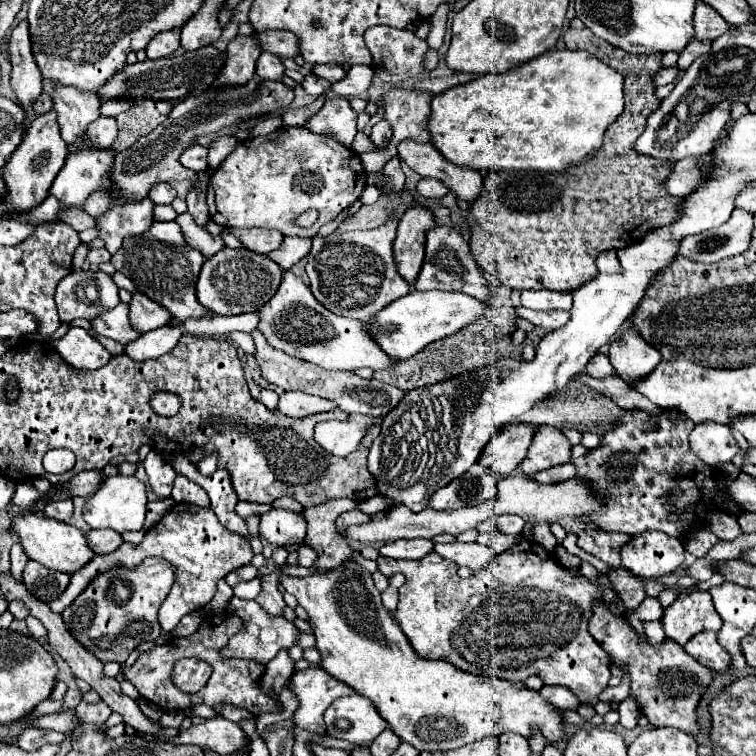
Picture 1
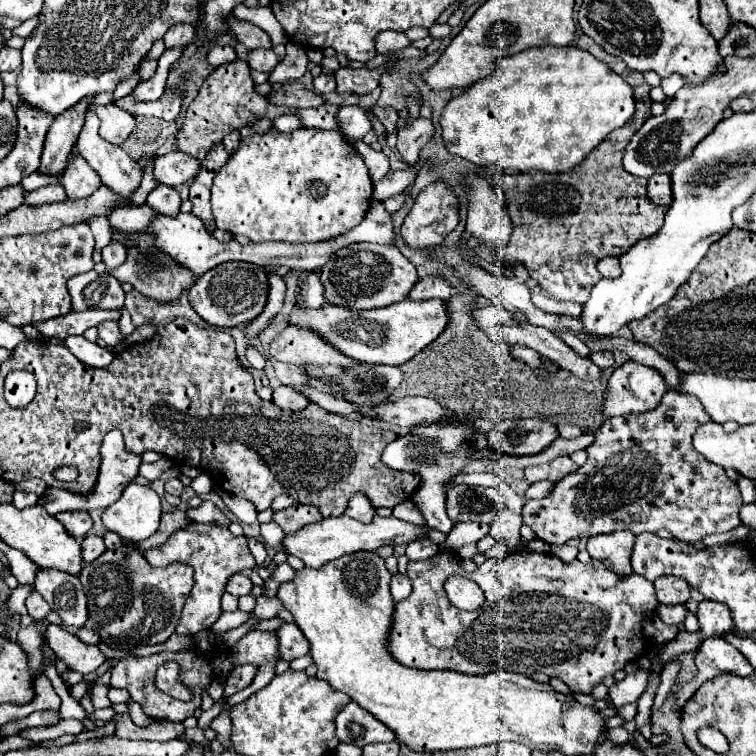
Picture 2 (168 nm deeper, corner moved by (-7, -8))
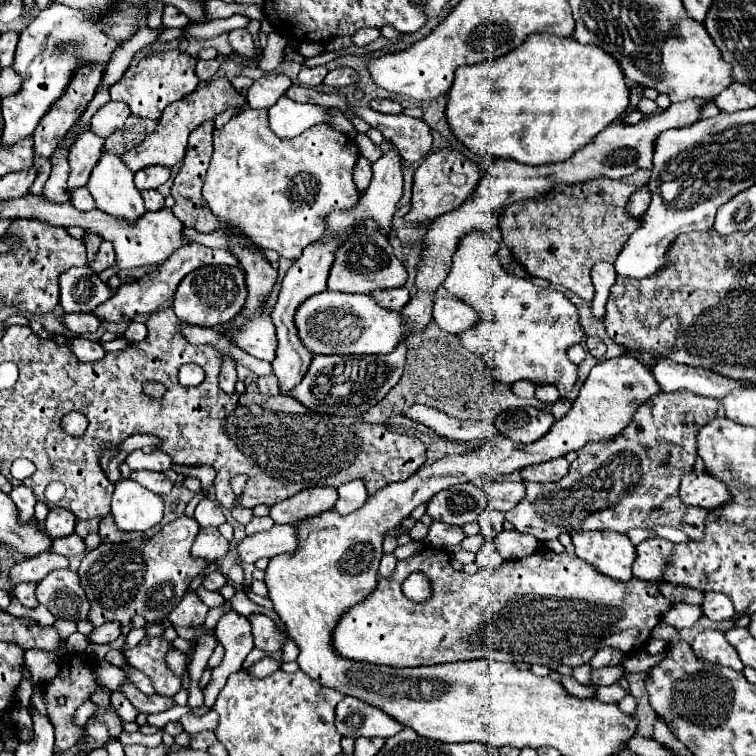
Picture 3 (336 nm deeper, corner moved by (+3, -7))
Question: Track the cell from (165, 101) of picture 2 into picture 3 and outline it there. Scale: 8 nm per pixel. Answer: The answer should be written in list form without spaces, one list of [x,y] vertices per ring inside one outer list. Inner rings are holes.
[[[180,50],[150,52],[138,64],[134,62],[124,72],[124,76],[114,86],[110,86],[110,100],[126,102],[134,116],[158,120],[168,104],[192,94],[198,88],[200,80],[194,70],[196,70],[196,60],[186,52]]]

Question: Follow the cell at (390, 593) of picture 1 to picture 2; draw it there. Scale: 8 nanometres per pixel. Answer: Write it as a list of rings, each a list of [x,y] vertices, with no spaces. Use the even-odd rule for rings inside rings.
[[[396,573],[396,575],[392,577],[392,581],[390,581],[390,589],[392,589],[394,601],[406,599],[406,597],[410,595],[410,591],[412,591],[412,581],[410,581],[406,575]]]

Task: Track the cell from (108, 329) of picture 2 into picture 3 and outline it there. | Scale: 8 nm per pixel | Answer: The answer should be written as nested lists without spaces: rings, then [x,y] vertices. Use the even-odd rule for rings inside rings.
[[[64,314],[64,326],[74,334],[92,334],[100,328],[100,322],[94,314]]]

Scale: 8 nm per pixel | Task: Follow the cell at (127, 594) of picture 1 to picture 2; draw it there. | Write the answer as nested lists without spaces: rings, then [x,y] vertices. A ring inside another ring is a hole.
[[[116,547],[104,551],[94,563],[82,567],[78,579],[88,595],[90,619],[84,625],[102,635],[112,649],[130,651],[136,645],[164,643],[178,627],[186,597],[194,587],[192,567],[186,563],[170,563],[168,567],[152,567],[142,551],[132,547]]]

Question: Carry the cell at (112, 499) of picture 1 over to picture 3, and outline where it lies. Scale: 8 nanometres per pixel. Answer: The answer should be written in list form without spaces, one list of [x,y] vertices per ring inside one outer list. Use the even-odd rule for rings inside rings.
[[[118,480],[112,494],[114,524],[124,532],[146,532],[162,520],[162,498],[134,480]]]

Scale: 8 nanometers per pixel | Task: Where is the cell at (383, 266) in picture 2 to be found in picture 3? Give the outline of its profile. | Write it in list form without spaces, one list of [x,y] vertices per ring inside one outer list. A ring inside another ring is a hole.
[[[380,234],[356,236],[346,240],[336,252],[336,258],[328,276],[328,288],[336,292],[348,292],[348,294],[372,294],[376,290],[404,286],[406,278],[408,274],[404,264],[394,256],[392,246],[384,236]]]

